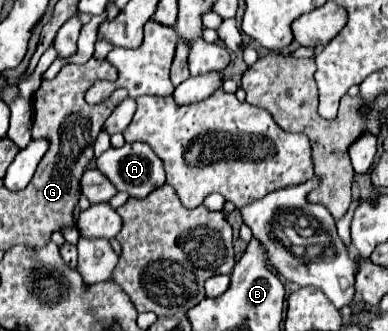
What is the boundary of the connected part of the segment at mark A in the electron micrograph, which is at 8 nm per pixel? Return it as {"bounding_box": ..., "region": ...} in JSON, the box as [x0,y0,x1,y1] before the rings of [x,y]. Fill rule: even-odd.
{"bounding_box":[96,144,166,198],"region":[[[124,144],[114,152],[114,160],[108,168],[106,152],[96,158],[96,168],[116,186],[118,192],[128,192],[134,198],[142,198],[166,182],[162,160],[148,144]]]}

